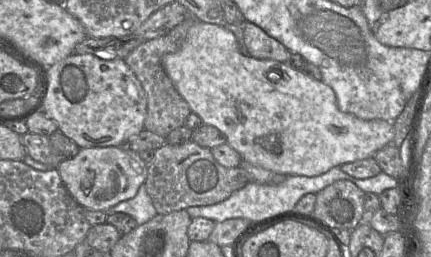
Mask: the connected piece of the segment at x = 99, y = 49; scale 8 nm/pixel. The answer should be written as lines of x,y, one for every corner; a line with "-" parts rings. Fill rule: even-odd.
135,34
124,37
86,37
76,45
74,53
94,53
102,59
114,59
117,57
125,59
143,42
143,39

